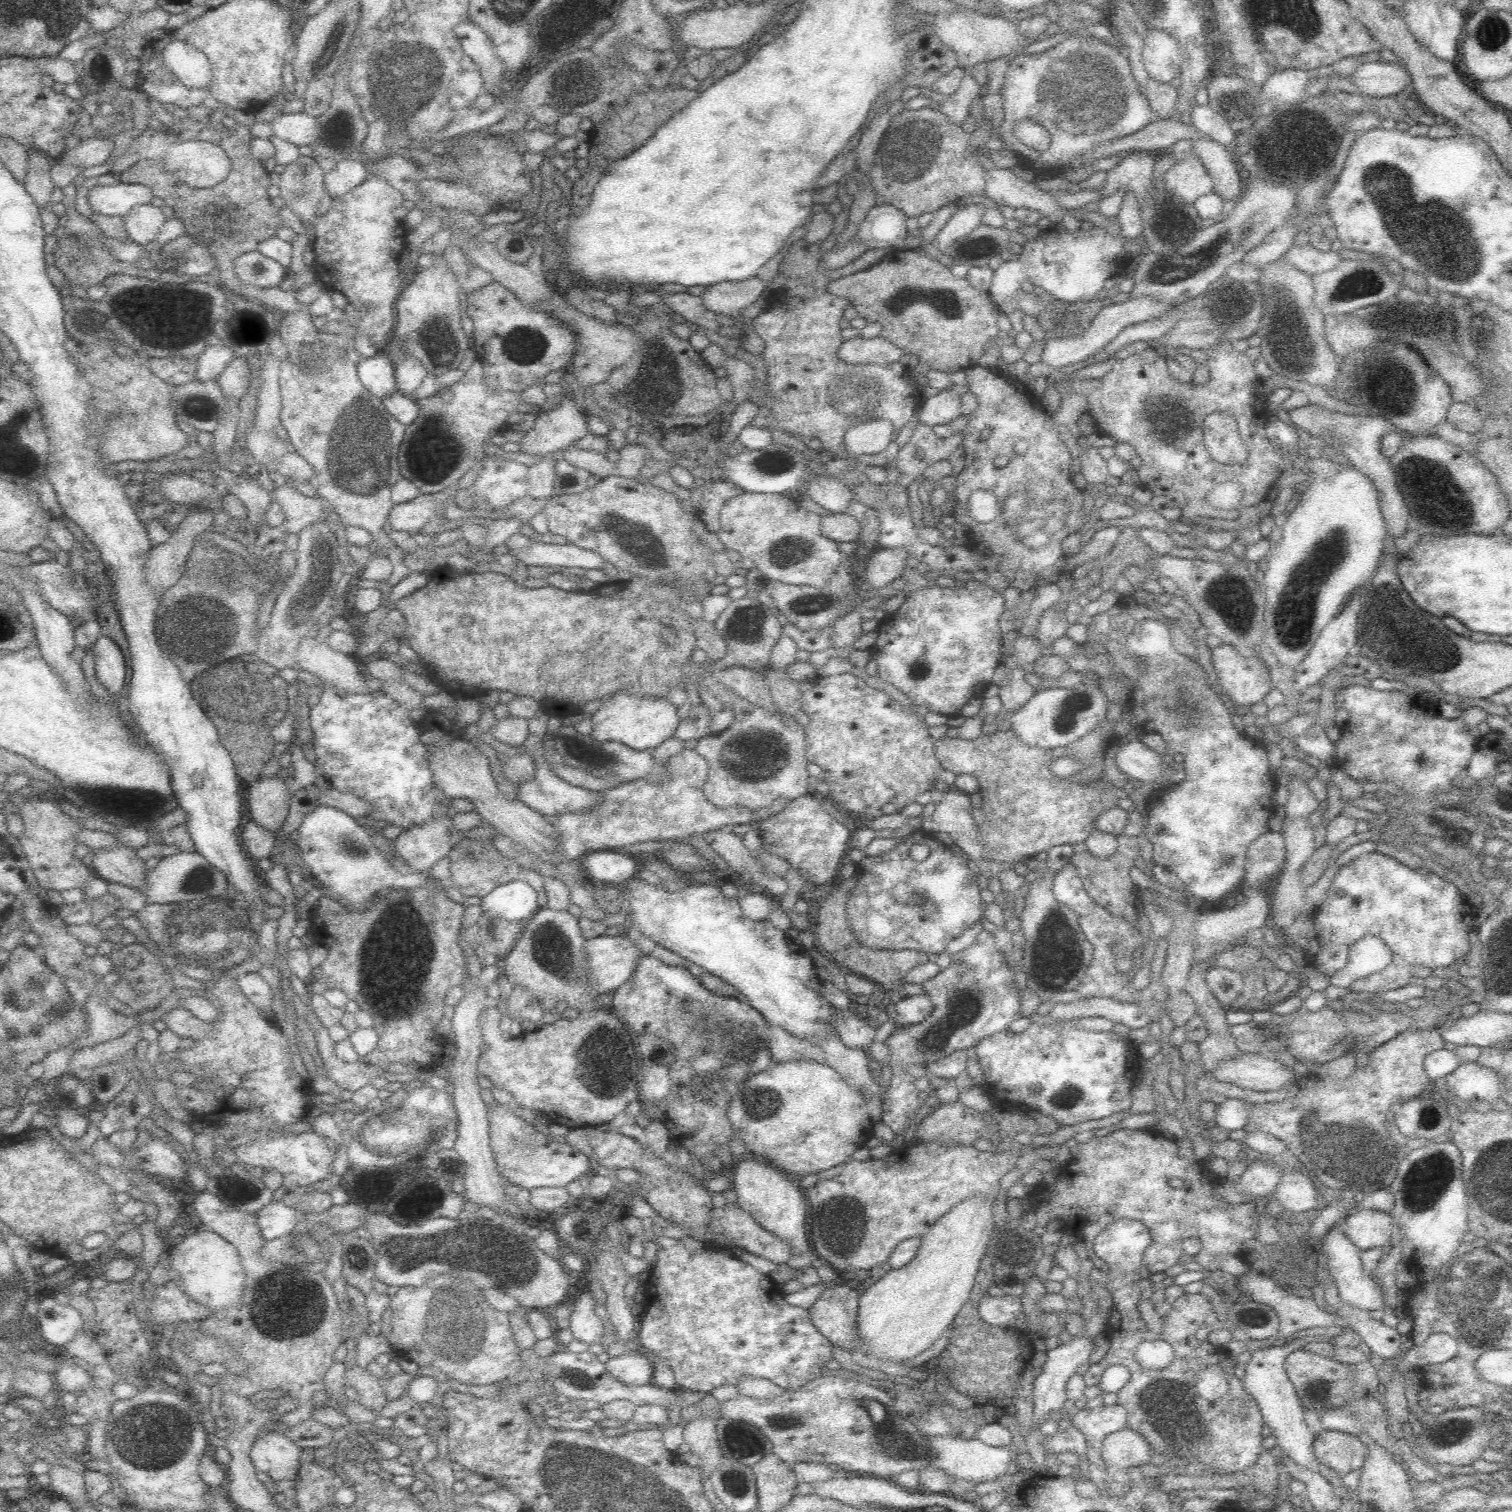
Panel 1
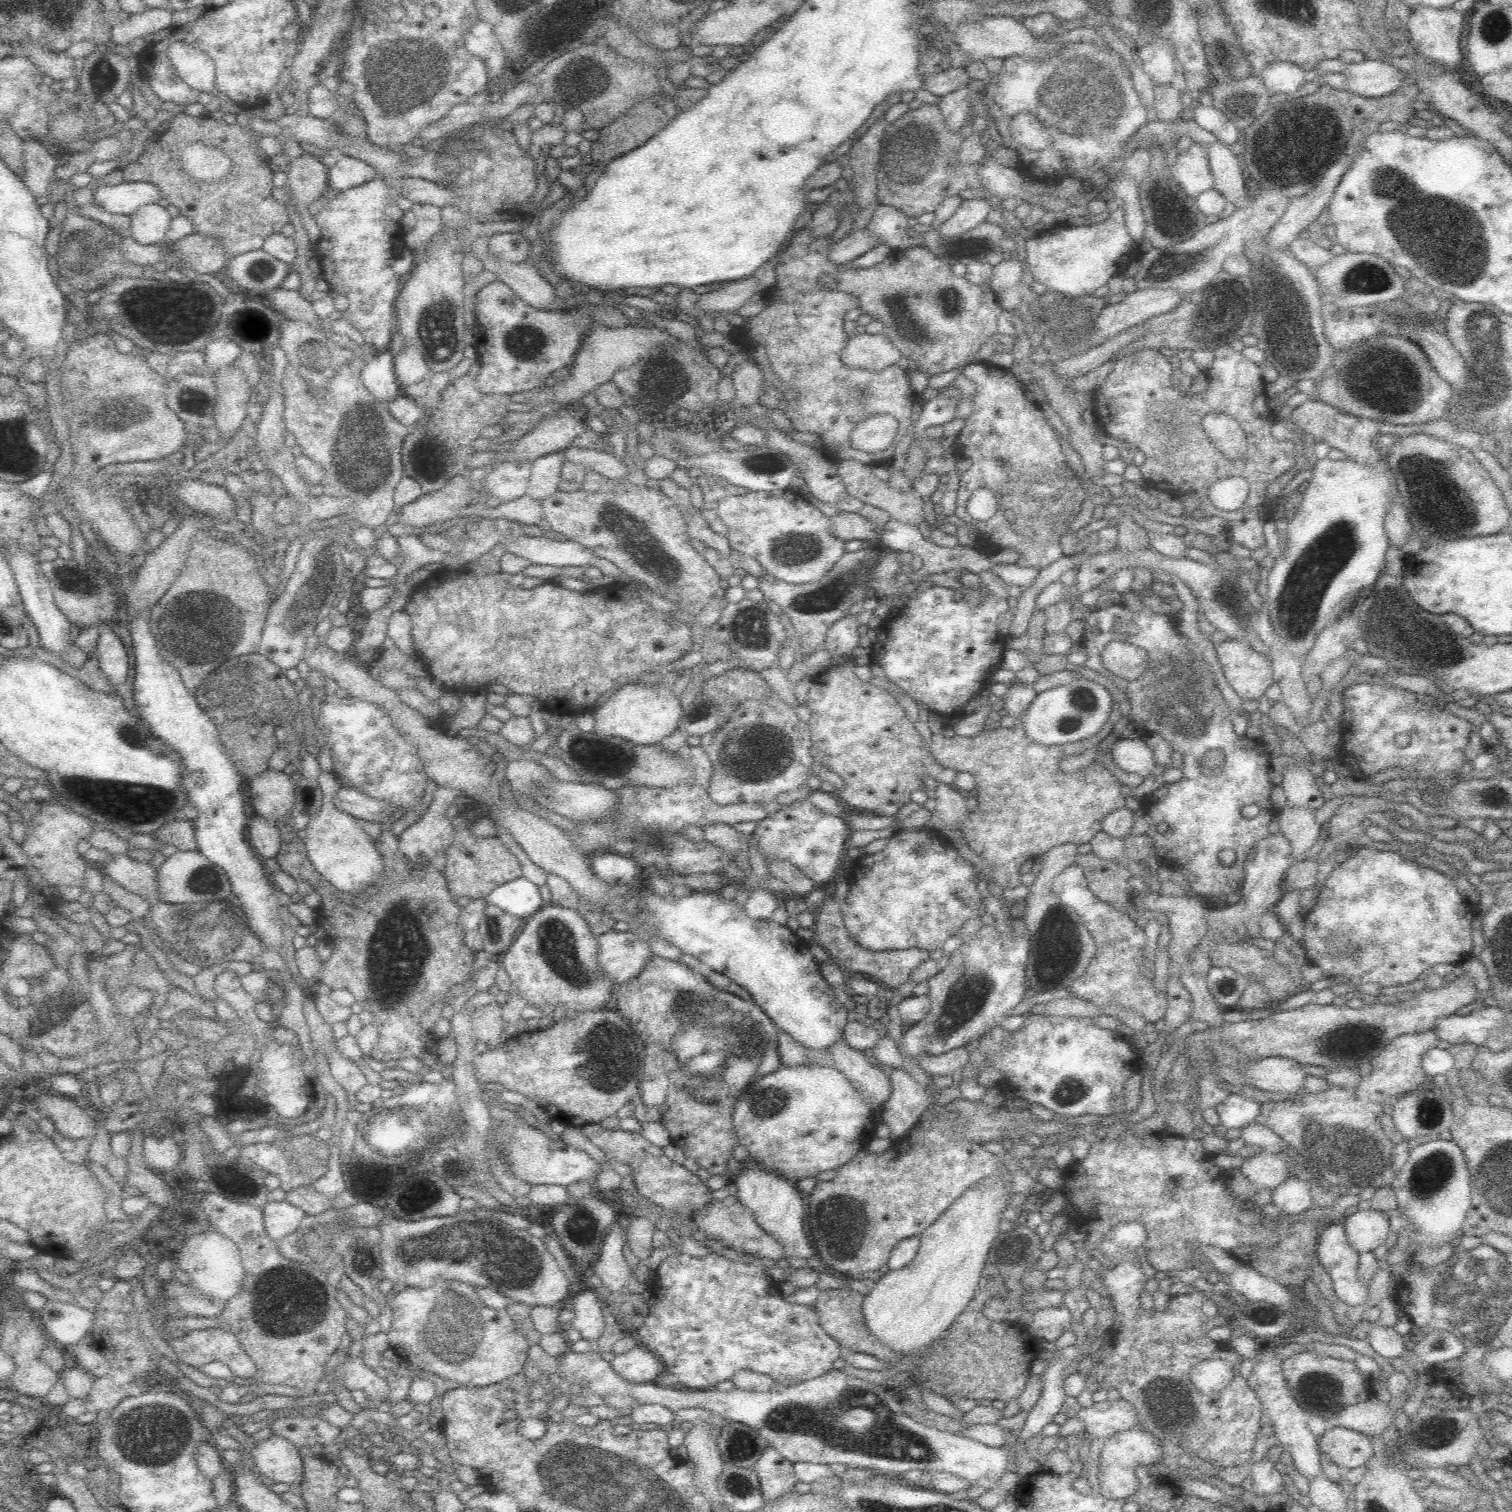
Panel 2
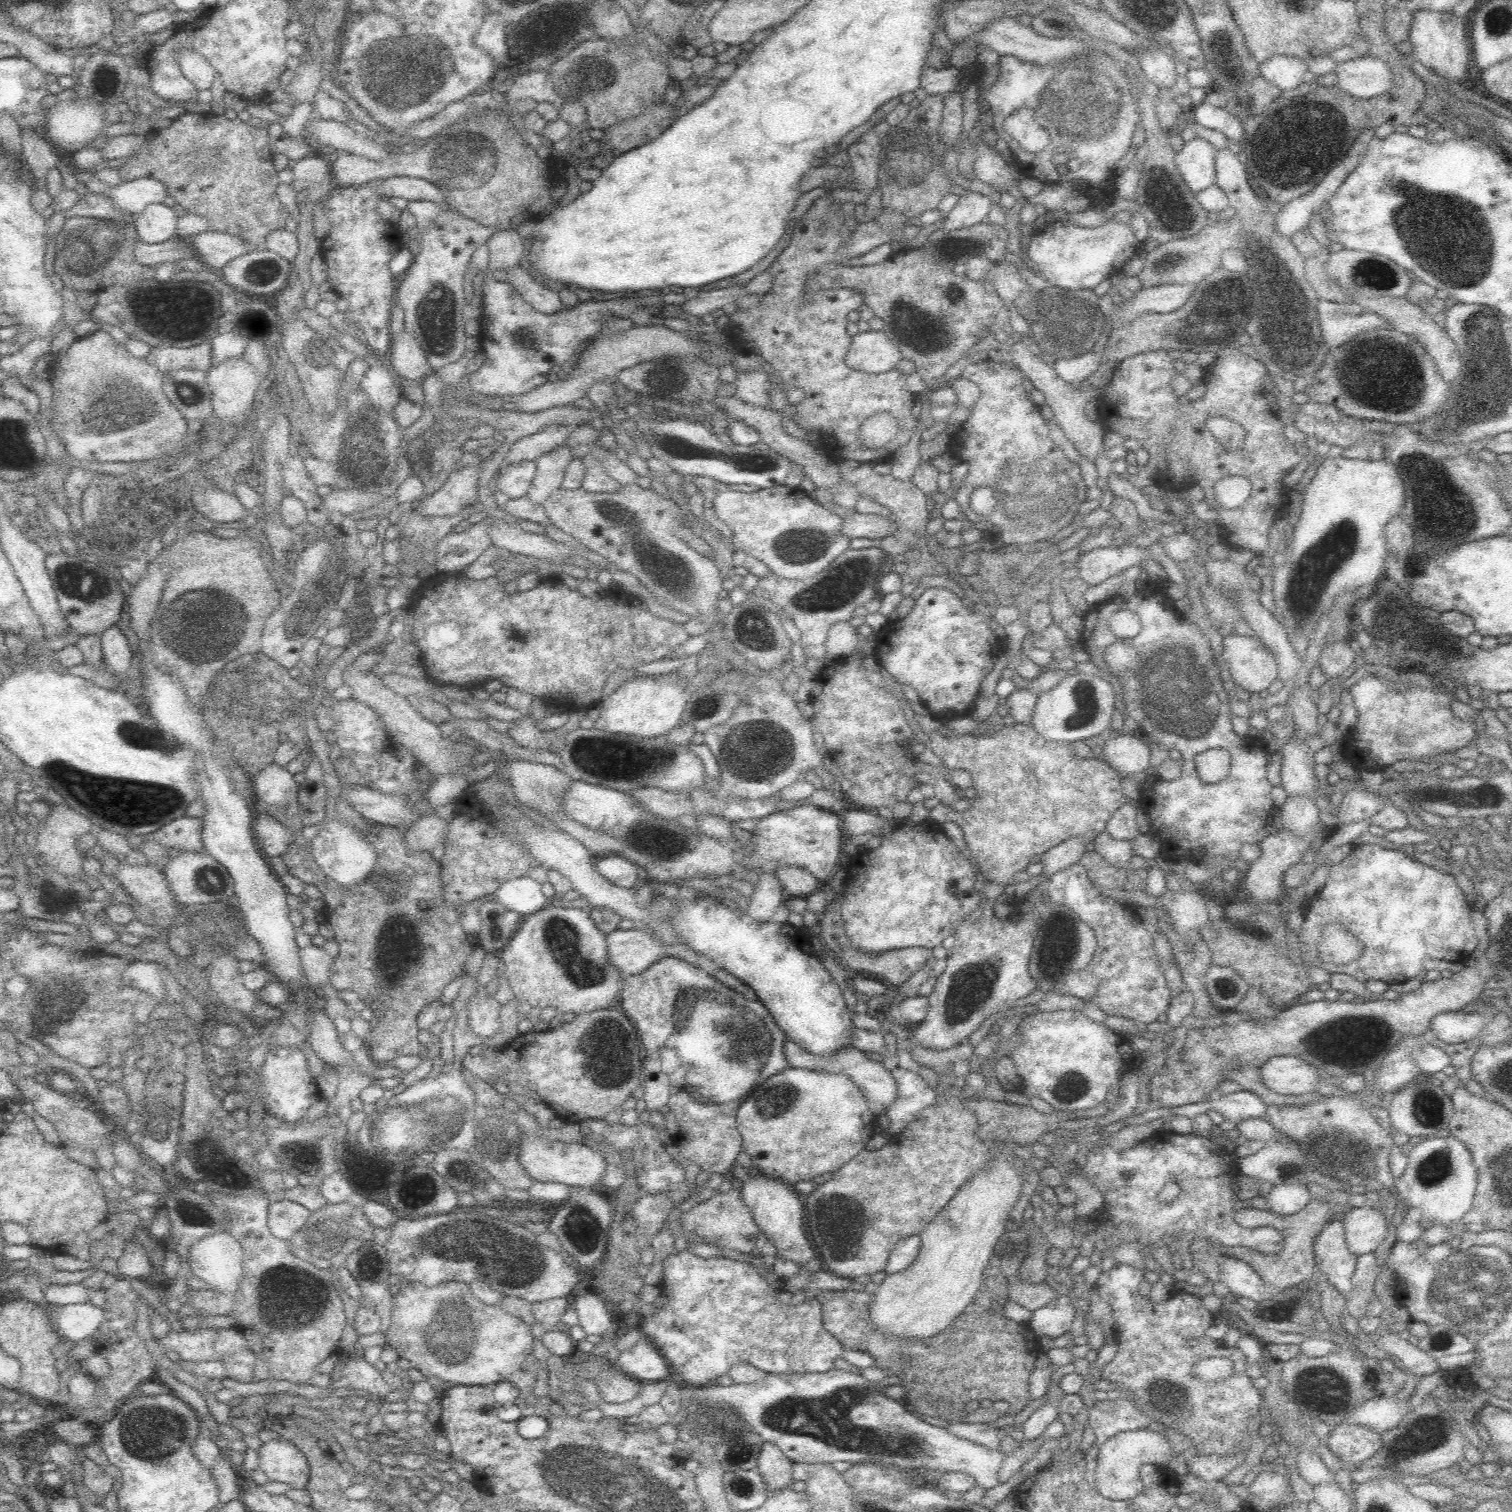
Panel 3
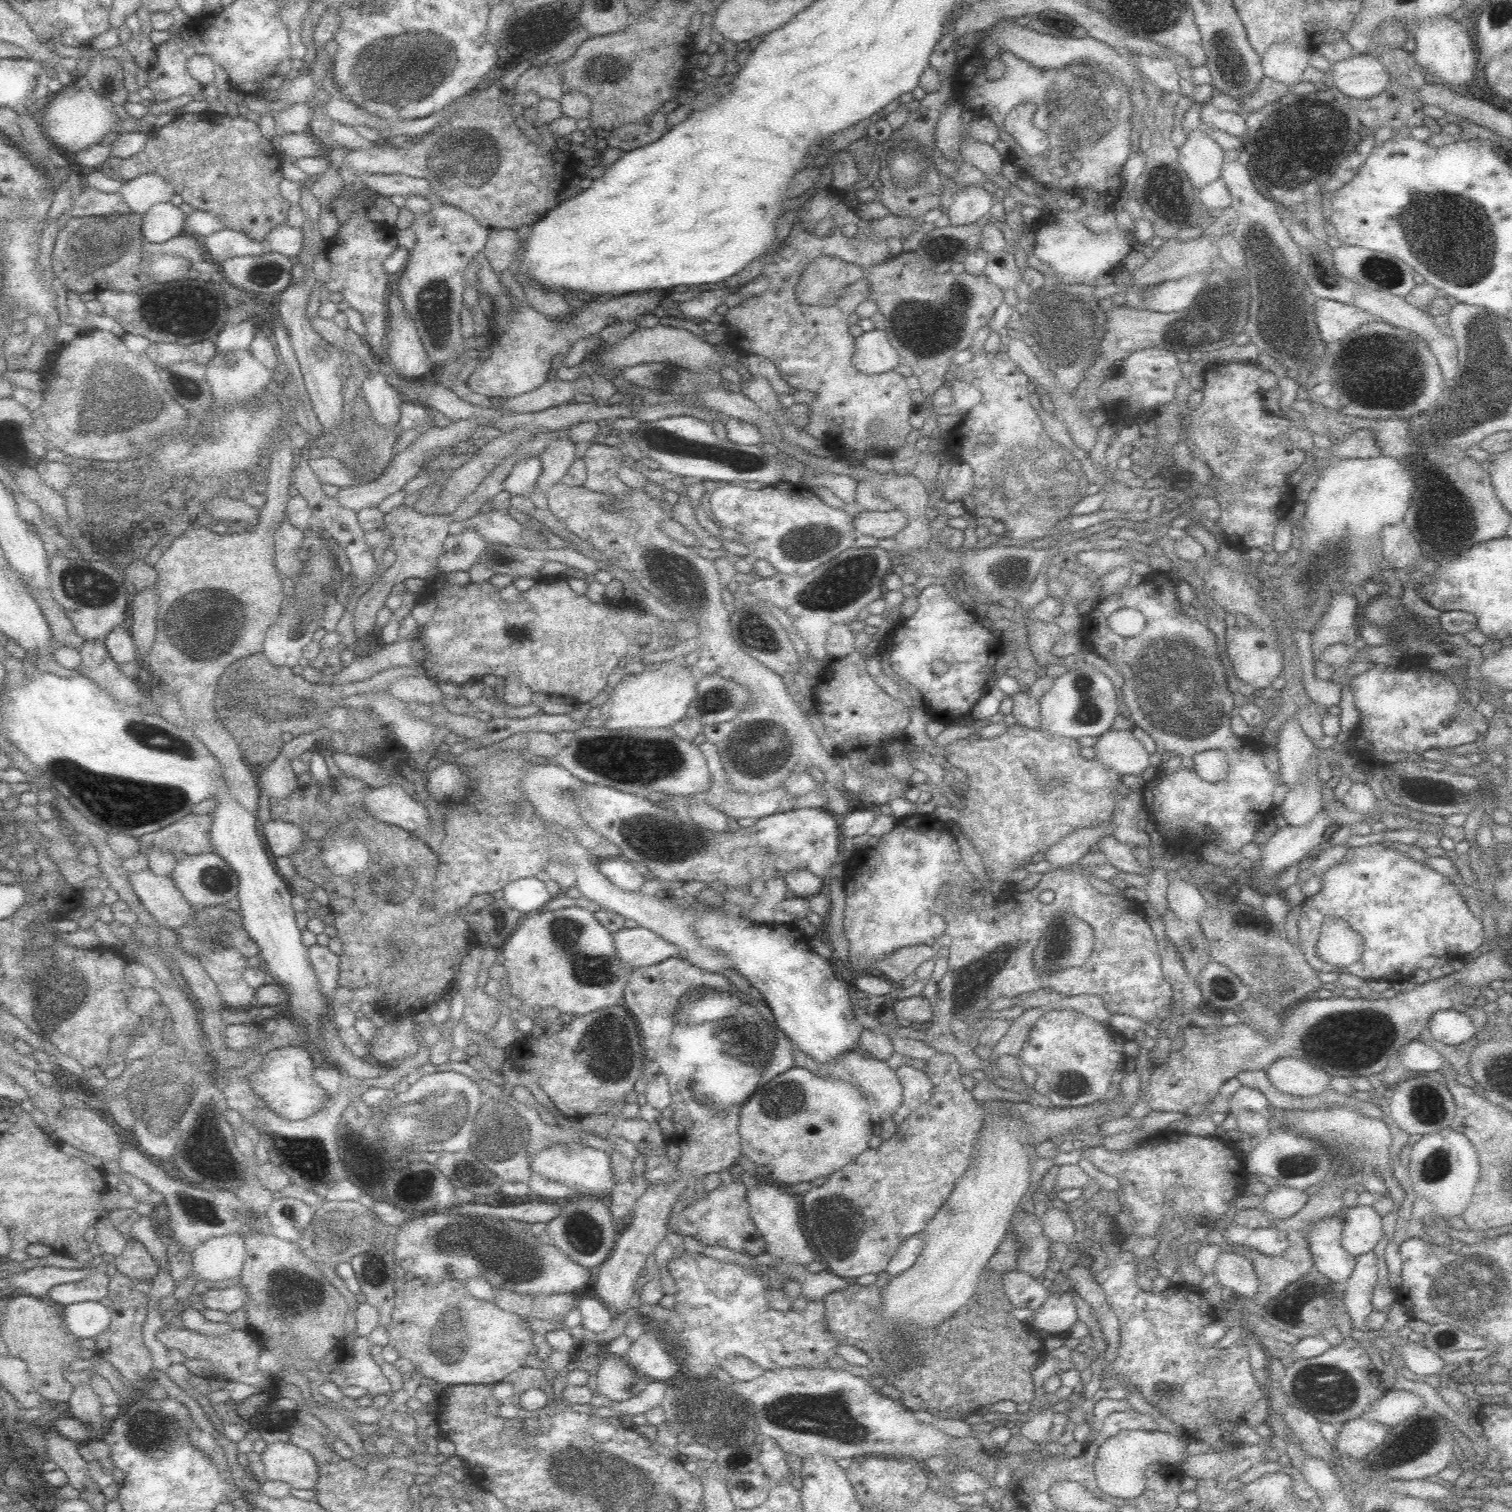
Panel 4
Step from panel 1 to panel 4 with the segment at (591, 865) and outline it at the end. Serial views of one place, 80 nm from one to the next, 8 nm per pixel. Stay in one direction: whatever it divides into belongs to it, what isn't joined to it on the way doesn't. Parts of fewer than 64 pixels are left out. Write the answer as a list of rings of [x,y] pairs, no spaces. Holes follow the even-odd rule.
[[[614,857],[614,860],[597,860],[599,871],[622,890],[640,890],[644,884],[642,874],[628,861]]]

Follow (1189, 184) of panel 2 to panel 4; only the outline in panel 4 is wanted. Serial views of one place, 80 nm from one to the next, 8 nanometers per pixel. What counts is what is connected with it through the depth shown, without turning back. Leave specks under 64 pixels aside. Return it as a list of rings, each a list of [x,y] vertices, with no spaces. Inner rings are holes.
[[[1199,128],[1185,130],[1187,140],[1179,148],[1177,162],[1193,187],[1201,189],[1220,177],[1227,153]]]

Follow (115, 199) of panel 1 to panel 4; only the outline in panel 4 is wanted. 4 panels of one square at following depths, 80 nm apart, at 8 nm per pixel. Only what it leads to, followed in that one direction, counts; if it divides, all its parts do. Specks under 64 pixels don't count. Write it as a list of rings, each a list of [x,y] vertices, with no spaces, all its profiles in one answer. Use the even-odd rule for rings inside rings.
[[[142,174],[123,182],[120,193],[130,213],[143,215],[155,204],[168,202],[174,195],[174,187],[166,177]]]

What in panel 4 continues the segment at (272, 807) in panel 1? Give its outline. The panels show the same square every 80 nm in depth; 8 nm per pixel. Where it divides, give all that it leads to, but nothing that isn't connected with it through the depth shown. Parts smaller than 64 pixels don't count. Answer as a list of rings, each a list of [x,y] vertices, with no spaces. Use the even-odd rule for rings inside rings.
[[[280,753],[266,768],[258,774],[260,792],[268,798],[283,799],[292,794],[299,786],[297,774],[292,771],[291,760]]]

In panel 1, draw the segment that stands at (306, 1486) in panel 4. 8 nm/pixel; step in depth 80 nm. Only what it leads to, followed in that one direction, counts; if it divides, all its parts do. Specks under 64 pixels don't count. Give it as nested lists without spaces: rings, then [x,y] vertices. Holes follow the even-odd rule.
[[[274,1430],[256,1438],[250,1458],[257,1472],[266,1472],[272,1481],[295,1480],[302,1453],[303,1450],[286,1434]]]

